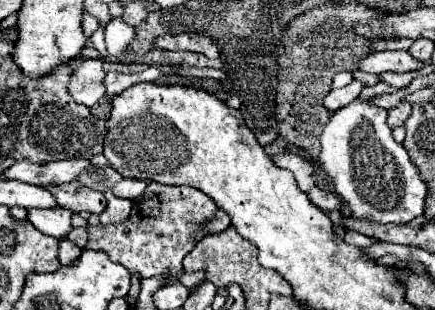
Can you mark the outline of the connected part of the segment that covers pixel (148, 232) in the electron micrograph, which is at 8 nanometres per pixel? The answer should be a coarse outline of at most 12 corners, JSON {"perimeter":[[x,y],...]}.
{"perimeter":[[148,183],[126,223],[88,225],[86,249],[140,279],[188,289],[182,259],[216,203],[186,185]]}

